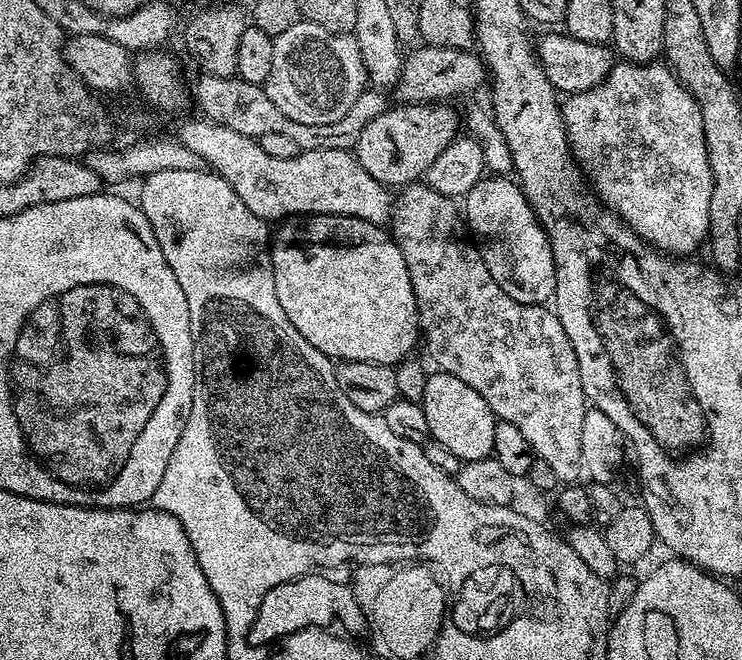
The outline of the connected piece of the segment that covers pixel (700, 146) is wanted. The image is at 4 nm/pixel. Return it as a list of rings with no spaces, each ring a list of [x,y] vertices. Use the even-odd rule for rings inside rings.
[[[627,62],[613,63],[612,69],[600,83],[590,90],[571,93],[563,101],[560,116],[564,119],[564,129],[568,135],[568,145],[572,151],[572,159],[580,166],[587,183],[596,193],[599,201],[604,207],[615,212],[621,220],[627,224],[629,230],[635,236],[641,236],[646,243],[651,244],[658,252],[665,253],[673,258],[684,258],[696,247],[705,243],[708,234],[708,219],[710,218],[710,190],[712,189],[712,167],[710,158],[706,154],[706,140],[704,138],[704,127],[702,126],[702,114],[700,103],[684,89],[675,72],[664,62],[653,62],[651,64],[630,64]]]

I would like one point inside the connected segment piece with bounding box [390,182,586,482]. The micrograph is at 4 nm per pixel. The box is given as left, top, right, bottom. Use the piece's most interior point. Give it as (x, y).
(516, 355)

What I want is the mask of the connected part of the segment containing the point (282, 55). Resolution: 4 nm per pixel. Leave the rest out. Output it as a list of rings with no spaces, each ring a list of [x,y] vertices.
[[[301,18],[290,30],[282,30],[274,38],[274,62],[270,65],[270,78],[263,84],[270,102],[294,118],[294,122],[306,122],[306,126],[326,126],[326,122],[338,122],[356,99],[366,91],[366,73],[362,62],[362,50],[355,35],[322,30],[314,22]]]

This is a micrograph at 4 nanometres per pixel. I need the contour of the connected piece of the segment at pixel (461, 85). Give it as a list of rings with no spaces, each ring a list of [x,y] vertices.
[[[429,44],[427,46],[419,46],[420,48],[416,48],[412,53],[405,55],[402,60],[402,67],[398,73],[398,85],[400,84],[400,97],[399,99],[404,102],[440,102],[447,98],[452,98],[448,96],[460,96],[463,92],[472,92],[475,88],[480,88],[484,84],[486,84],[486,69],[484,66],[483,59],[475,51],[469,50],[467,48],[439,48],[438,46],[434,46],[433,44]]]

